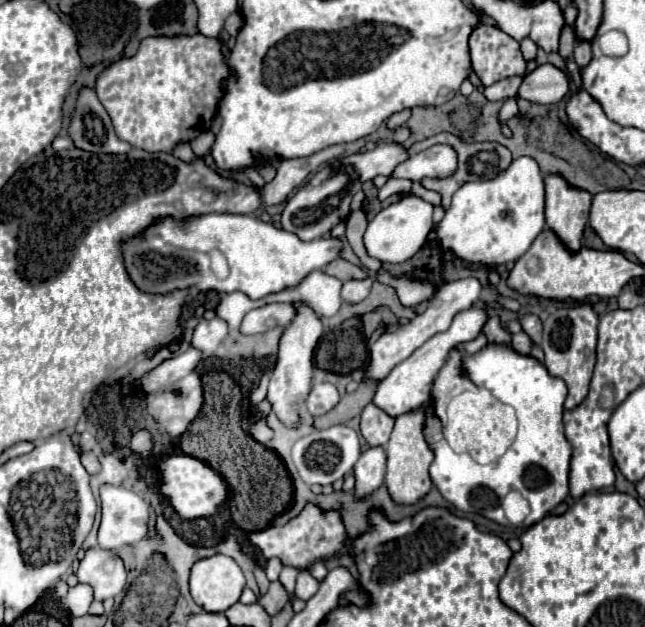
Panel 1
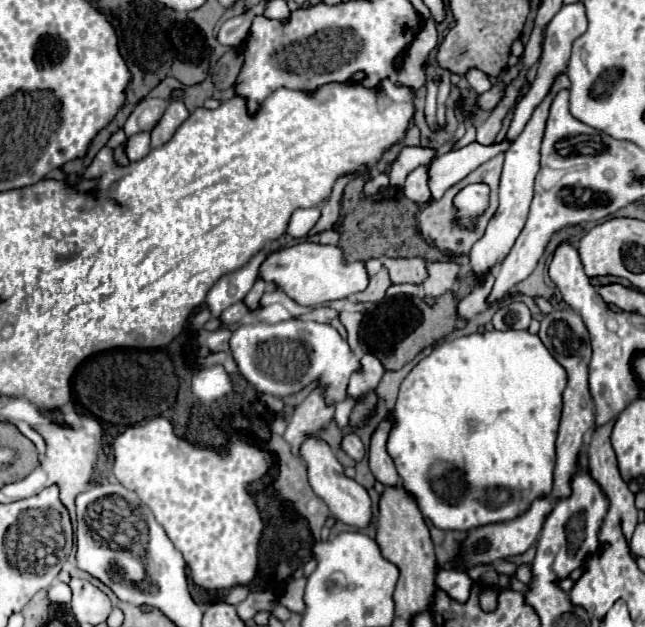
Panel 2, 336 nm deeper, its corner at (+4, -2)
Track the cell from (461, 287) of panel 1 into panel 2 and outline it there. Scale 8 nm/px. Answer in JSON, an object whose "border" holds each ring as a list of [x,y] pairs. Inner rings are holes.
{"border":[[[559,73],[547,93],[547,97],[537,105],[537,109],[533,111],[529,123],[525,125],[523,133],[513,141],[513,145],[505,151],[505,165],[503,165],[503,173],[501,173],[501,183],[499,183],[499,209],[497,213],[491,217],[485,235],[471,247],[471,269],[475,271],[475,275],[479,275],[483,279],[483,275],[487,275],[487,271],[501,263],[509,249],[515,245],[525,221],[527,221],[527,213],[529,213],[529,205],[533,199],[533,181],[535,175],[539,171],[539,149],[541,149],[541,139],[543,139],[543,131],[545,131],[545,121],[549,115],[549,107],[553,97],[561,91],[561,89],[569,89],[569,77],[565,73]]]}

